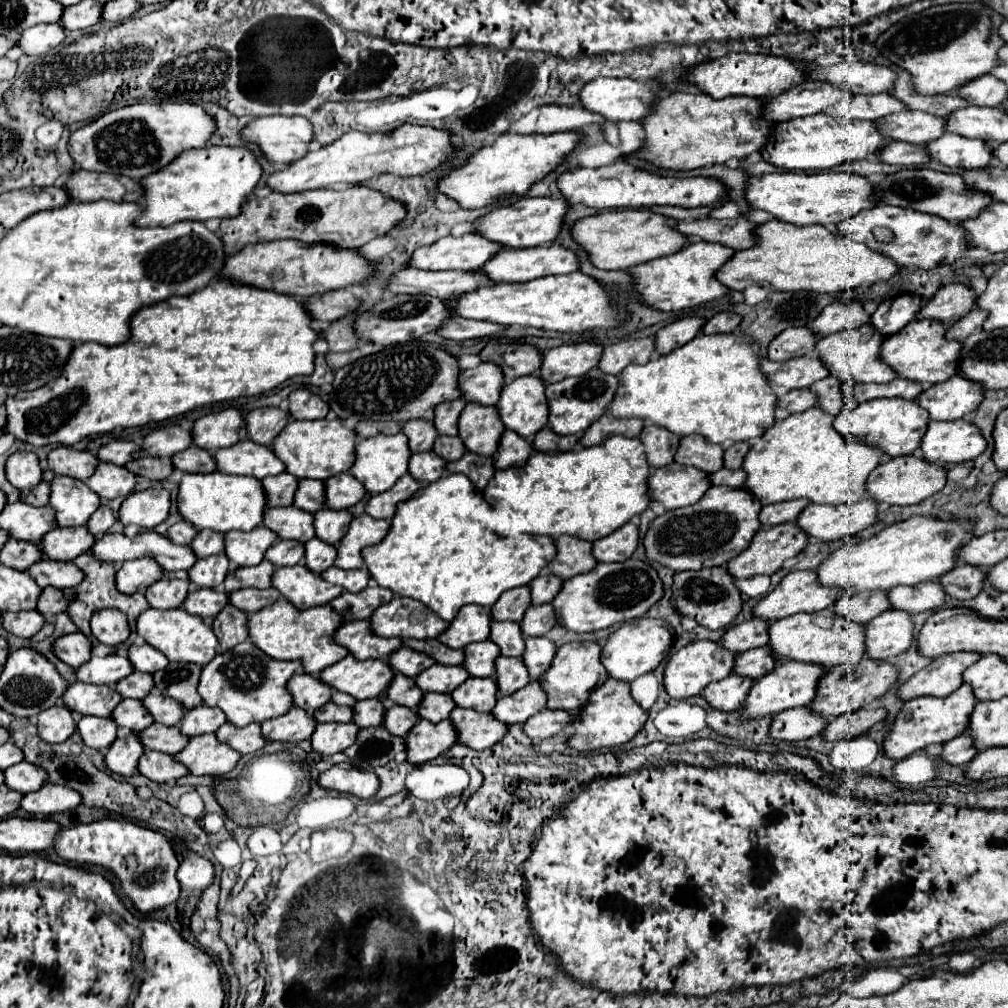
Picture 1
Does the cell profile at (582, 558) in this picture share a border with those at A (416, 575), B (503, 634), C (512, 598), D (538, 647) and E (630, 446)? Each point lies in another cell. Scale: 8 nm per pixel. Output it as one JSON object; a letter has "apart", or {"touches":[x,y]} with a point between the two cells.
{"A":{"touches":[552,557]},"B":"apart","C":"apart","D":"apart","E":{"touches":[573,536]}}

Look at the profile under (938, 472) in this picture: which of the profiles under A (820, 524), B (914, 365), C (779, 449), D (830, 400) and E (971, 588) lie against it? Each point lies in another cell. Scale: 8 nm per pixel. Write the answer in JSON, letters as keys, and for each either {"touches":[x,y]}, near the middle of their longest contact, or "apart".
{"A":{"touches":[872,499]},"B":"apart","C":{"touches":[870,473]},"D":"apart","E":"apart"}

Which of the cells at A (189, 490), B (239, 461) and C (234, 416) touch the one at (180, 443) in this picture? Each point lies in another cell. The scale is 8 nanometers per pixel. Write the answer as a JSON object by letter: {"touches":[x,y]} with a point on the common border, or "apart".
{"A":"apart","B":"apart","C":{"touches":[192,437]}}

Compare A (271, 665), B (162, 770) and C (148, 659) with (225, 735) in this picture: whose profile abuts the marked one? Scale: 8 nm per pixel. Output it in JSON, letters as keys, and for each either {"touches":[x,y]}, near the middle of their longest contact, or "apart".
{"A":{"touches":[243,726]},"B":"apart","C":"apart"}

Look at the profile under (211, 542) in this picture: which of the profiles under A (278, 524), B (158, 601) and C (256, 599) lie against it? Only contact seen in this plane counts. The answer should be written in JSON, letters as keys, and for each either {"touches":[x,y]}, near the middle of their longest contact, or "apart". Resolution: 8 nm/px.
{"A":"apart","B":"apart","C":"apart"}

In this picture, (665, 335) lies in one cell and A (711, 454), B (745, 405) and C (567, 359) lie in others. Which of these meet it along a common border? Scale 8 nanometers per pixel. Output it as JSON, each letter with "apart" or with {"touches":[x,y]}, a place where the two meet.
{"A":"apart","B":{"touches":[679,346]},"C":"apart"}

